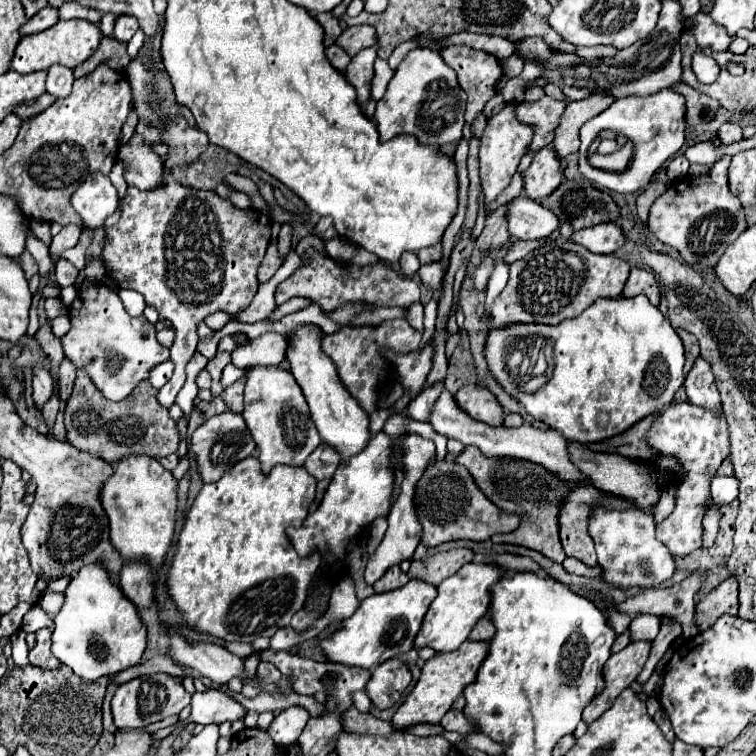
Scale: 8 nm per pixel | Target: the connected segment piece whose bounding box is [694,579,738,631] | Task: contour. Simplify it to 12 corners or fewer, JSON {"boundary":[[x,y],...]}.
{"boundary":[[724,581],[694,611],[700,631],[738,613],[738,581]]}

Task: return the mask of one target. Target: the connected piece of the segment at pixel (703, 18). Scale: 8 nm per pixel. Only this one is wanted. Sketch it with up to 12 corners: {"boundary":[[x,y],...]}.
{"boundary":[[706,13],[684,23],[700,47],[722,53],[732,37]]}

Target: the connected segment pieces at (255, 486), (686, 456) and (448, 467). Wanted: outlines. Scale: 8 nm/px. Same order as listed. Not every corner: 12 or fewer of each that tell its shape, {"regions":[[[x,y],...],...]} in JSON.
{"regions":[[[238,461],[186,515],[170,597],[252,643],[288,627],[320,569],[306,467]],[[672,403],[648,443],[686,469],[656,525],[672,557],[702,545],[710,477],[730,453],[724,415]],[[434,459],[414,493],[422,543],[486,541],[520,517],[466,467]]]}

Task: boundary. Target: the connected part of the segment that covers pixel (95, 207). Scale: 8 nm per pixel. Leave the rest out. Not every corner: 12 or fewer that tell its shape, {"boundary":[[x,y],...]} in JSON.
{"boundary":[[90,175],[72,195],[86,227],[102,229],[118,207],[106,175]]}

